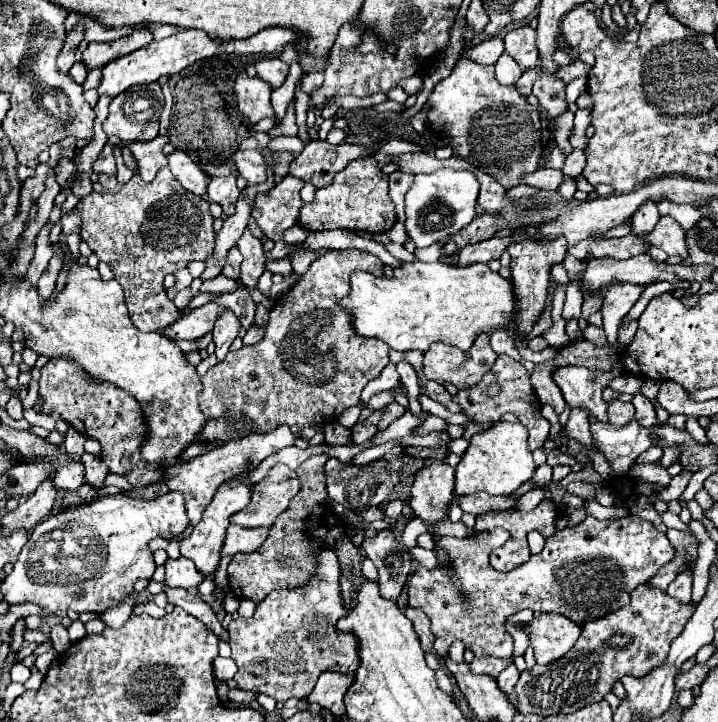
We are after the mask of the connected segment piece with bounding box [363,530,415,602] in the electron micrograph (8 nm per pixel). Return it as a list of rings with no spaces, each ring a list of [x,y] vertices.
[[[383,530],[375,538],[365,538],[363,550],[379,570],[381,596],[397,602],[415,566],[415,560],[409,556],[407,548],[395,538],[391,530]]]

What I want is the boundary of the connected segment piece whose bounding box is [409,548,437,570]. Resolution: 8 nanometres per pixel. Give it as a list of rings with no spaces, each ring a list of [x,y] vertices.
[[[410,548],[411,555],[419,561],[425,568],[432,570],[436,567],[436,557],[433,551],[423,552],[422,549]]]

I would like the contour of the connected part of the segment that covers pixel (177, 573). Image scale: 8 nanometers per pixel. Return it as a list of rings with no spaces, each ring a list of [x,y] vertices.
[[[179,558],[179,560],[167,560],[165,564],[167,570],[167,578],[165,584],[169,588],[191,588],[203,582],[203,578],[199,578],[199,572],[195,570],[195,564],[187,558]]]

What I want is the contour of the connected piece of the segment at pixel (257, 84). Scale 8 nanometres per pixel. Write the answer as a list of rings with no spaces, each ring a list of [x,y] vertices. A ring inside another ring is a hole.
[[[245,72],[235,80],[237,110],[245,116],[247,122],[259,122],[261,118],[273,118],[271,108],[271,86],[259,78],[249,78]]]

